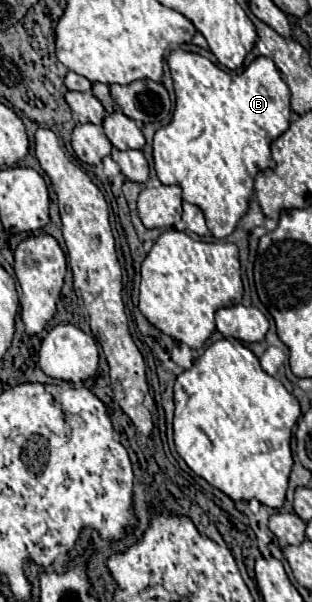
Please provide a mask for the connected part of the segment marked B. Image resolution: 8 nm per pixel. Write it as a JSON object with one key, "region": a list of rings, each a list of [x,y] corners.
{"region":[[[179,49],[171,51],[167,63],[173,75],[177,99],[173,121],[161,127],[153,139],[155,171],[163,185],[179,185],[183,189],[183,199],[203,211],[211,233],[217,239],[225,239],[235,231],[235,227],[249,209],[251,195],[255,191],[255,175],[275,165],[271,157],[271,143],[289,127],[291,91],[269,57],[257,57],[241,73],[221,71],[207,57],[197,53],[185,53]]]}

